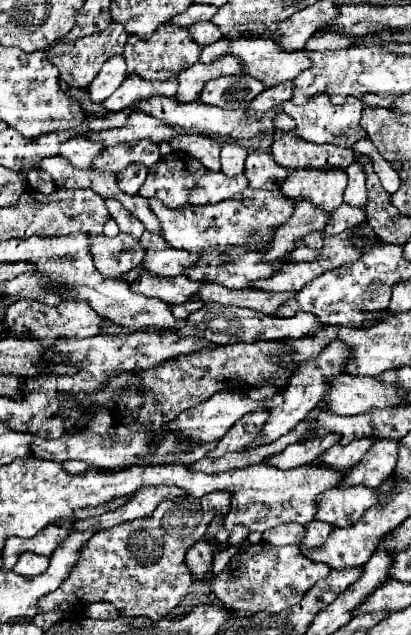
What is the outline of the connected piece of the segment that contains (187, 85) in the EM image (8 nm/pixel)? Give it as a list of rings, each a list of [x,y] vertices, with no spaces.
[[[225,55],[225,59],[217,59],[213,63],[195,63],[193,67],[189,67],[187,71],[181,71],[181,75],[177,75],[179,87],[177,87],[175,99],[179,103],[199,101],[201,87],[207,81],[217,79],[221,75],[239,75],[239,73],[241,73],[241,65],[231,55]]]

